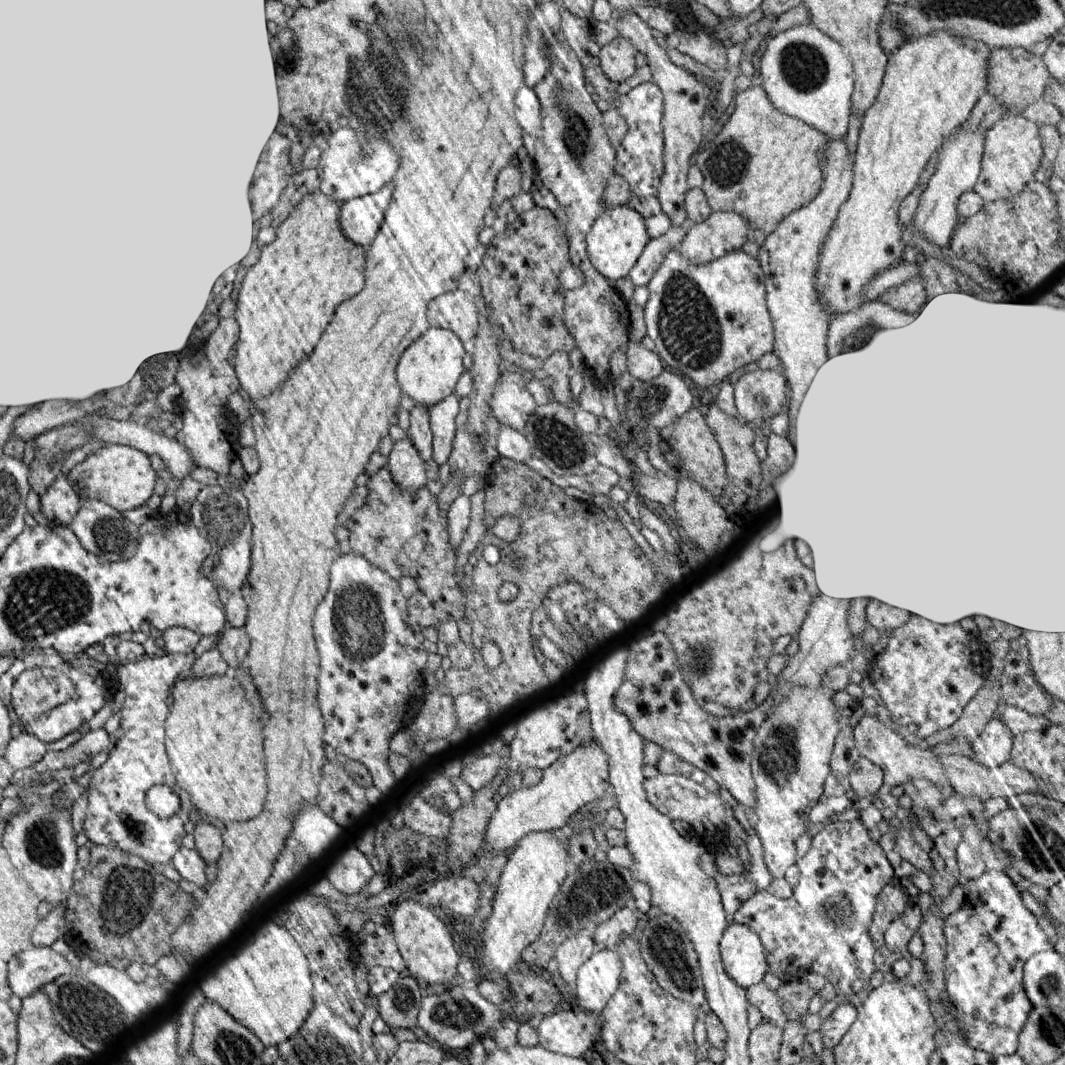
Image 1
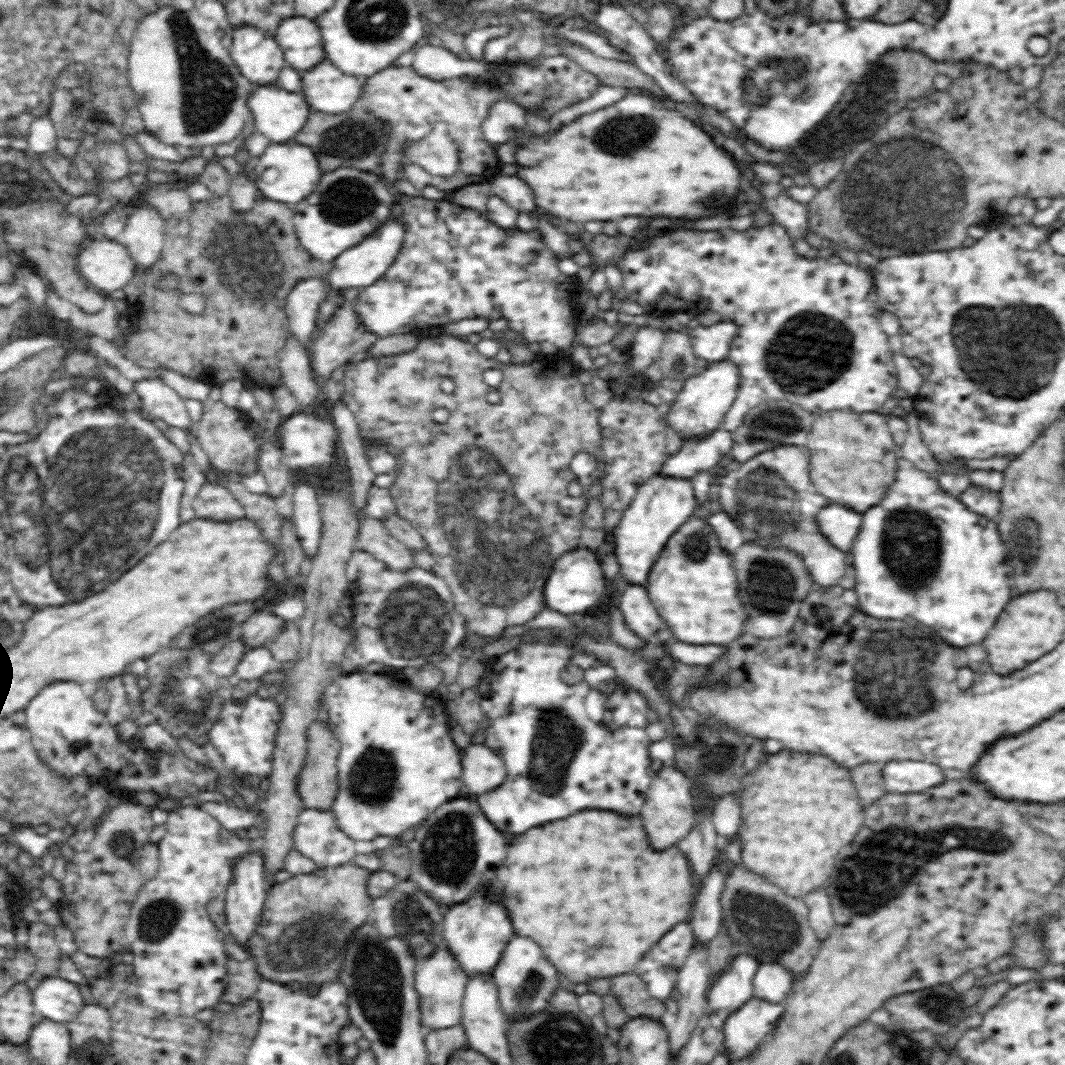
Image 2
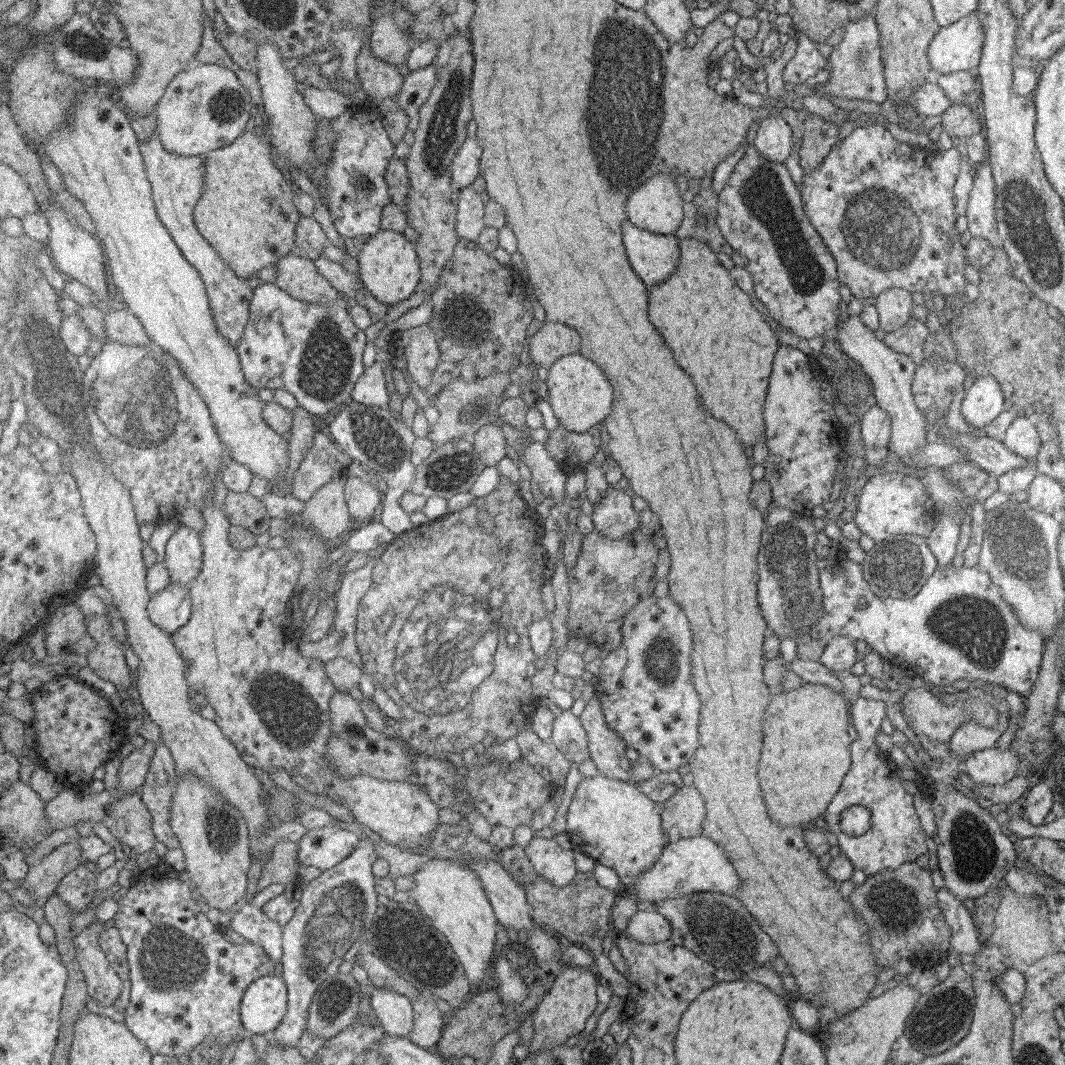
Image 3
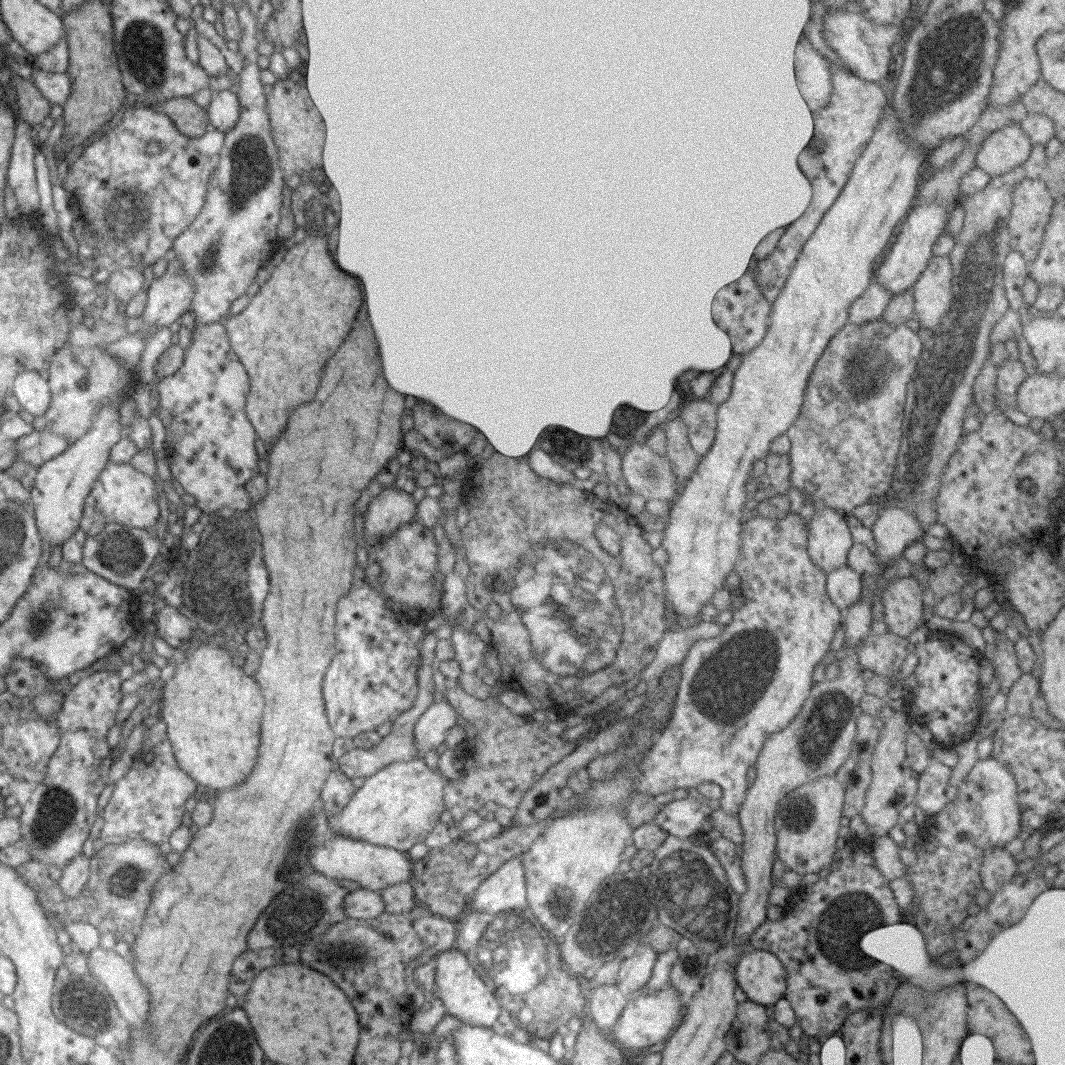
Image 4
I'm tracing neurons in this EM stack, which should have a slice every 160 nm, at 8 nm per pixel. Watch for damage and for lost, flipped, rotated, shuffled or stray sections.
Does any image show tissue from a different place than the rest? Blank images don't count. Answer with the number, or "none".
2

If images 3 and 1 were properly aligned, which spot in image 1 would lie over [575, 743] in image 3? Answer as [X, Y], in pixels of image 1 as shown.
[452, 731]

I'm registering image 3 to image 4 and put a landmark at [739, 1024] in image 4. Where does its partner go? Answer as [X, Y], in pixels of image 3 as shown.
[288, 1055]

